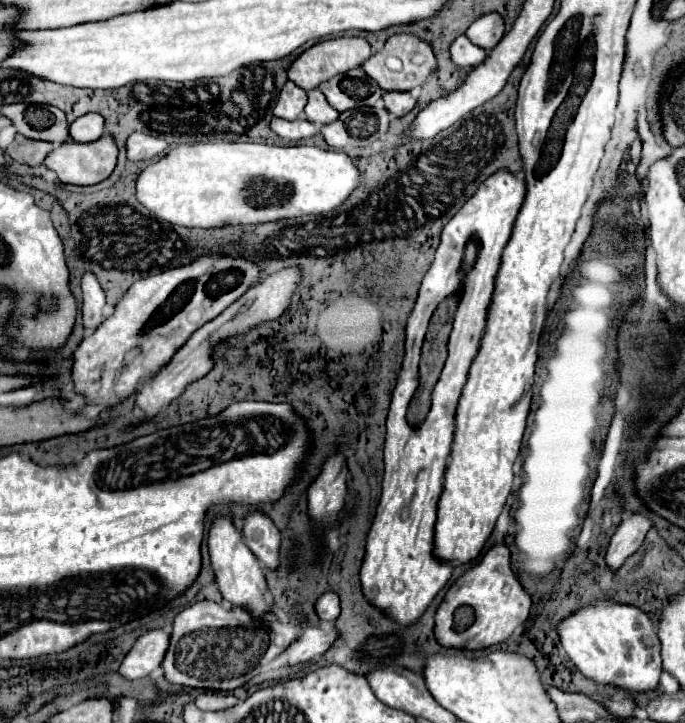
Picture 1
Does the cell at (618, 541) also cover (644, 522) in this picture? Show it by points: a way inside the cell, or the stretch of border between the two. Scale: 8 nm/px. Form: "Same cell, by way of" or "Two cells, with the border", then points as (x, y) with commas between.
Same cell, by way of (630, 529)

